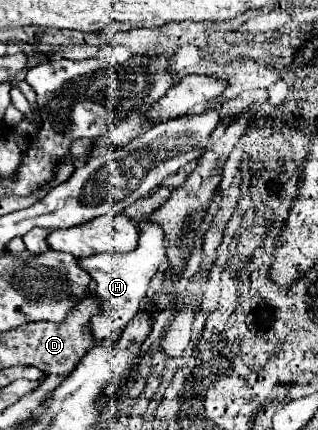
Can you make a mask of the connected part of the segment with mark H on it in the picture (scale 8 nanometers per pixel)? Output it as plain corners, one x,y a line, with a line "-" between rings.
143,217
139,219
139,229
141,229
141,237
139,237
139,247
135,251
101,253
89,259
79,259
81,267
85,267
85,271
89,271
91,279
95,281
95,297
101,309
101,313
89,319
93,347
103,347
107,341
117,341
121,337
123,327
129,323
129,319
133,319
137,307
141,307
141,299
145,299
149,291
149,279
159,271
159,265
167,259
165,251
169,247
169,241
161,225

